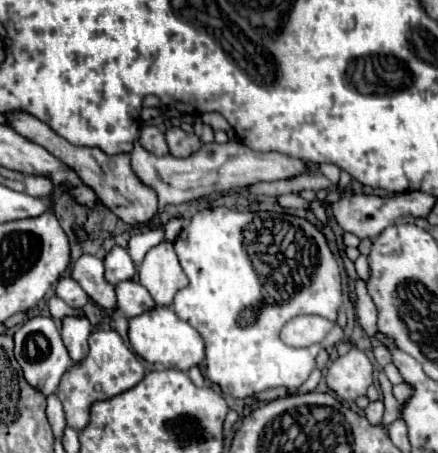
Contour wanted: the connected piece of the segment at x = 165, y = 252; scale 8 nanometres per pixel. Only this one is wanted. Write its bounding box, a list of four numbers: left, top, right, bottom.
[138,242,188,306]

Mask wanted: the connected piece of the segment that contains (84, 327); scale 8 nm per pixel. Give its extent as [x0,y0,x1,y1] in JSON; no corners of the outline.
[62,314,92,362]

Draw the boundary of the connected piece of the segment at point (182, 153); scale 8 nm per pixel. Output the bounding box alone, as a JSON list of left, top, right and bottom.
[166,128,202,158]

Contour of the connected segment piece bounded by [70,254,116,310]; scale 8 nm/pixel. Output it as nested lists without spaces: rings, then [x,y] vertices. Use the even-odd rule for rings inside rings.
[[[82,254],[74,262],[70,276],[82,286],[82,290],[92,298],[92,302],[96,302],[98,306],[102,306],[106,310],[116,308],[114,286],[108,284],[106,278],[104,278],[102,260],[98,260],[92,254]]]

